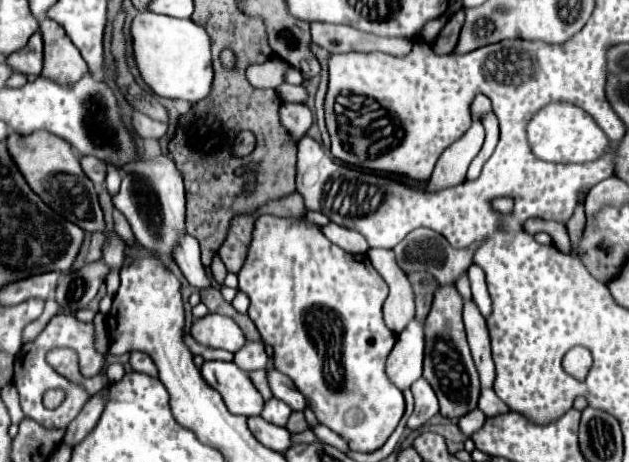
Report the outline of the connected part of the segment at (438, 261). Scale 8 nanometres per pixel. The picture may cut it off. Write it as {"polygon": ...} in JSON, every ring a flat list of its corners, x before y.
{"polygon":[[415,229,393,251,397,255,399,267,403,267,405,273,427,271,436,278,439,284,447,285,447,283,455,283,455,279,473,263,471,253,475,253,475,249,477,245,471,245,467,249,451,249,449,241,443,235,429,229]]}

